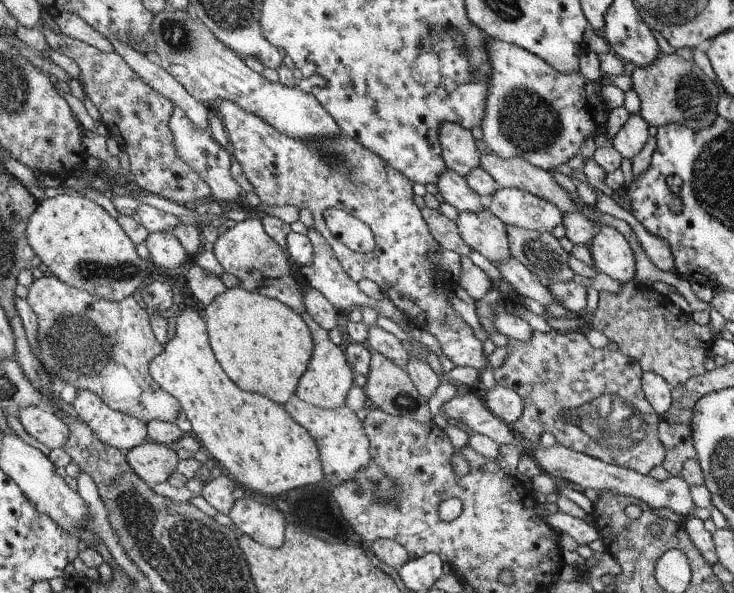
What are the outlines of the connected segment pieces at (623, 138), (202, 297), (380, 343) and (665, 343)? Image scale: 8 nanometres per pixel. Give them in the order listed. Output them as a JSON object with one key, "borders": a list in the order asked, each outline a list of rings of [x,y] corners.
{"borders":[[[[640,113],[629,114],[628,122],[623,124],[618,134],[612,138],[612,145],[622,158],[632,162],[632,158],[644,148],[649,137],[648,127],[649,124]]],[[[196,263],[184,270],[192,296],[202,304],[208,306],[219,294],[228,290],[228,282],[218,275],[206,274]]],[[[374,324],[368,328],[367,339],[372,350],[383,354],[406,370],[410,353],[402,347],[401,340],[395,334]]],[[[635,278],[620,286],[621,290],[614,293],[604,284],[595,312],[586,316],[587,327],[602,331],[610,342],[618,344],[620,352],[633,358],[643,372],[656,372],[673,387],[702,375],[706,371],[704,358],[718,338],[712,325],[696,323],[691,314],[676,308],[668,296],[658,293],[652,286],[640,284]]]]}

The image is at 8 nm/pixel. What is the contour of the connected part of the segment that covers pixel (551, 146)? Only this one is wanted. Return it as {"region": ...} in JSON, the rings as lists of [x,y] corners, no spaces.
{"region":[[[495,38],[486,42],[486,52],[492,72],[490,72],[490,88],[486,96],[486,110],[481,128],[489,152],[493,152],[502,160],[516,156],[524,157],[524,160],[530,162],[532,166],[550,171],[580,153],[580,147],[588,137],[594,139],[605,132],[610,108],[601,96],[601,89],[602,86],[612,84],[606,75],[600,80],[592,81],[587,80],[580,72],[562,74],[525,48]]]}

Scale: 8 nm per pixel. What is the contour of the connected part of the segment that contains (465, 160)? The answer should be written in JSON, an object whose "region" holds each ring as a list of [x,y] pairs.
{"region":[[[442,122],[439,138],[442,158],[448,170],[454,170],[465,178],[470,170],[480,167],[481,154],[471,130],[453,122]]]}

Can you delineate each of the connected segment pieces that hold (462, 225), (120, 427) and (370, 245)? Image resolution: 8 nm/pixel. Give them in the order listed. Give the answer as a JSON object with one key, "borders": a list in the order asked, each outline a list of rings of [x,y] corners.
{"borders":[[[[490,209],[459,212],[455,223],[462,240],[472,251],[480,252],[494,265],[510,260],[507,226]]],[[[92,390],[76,393],[71,411],[96,434],[96,438],[118,450],[132,450],[146,442],[146,424],[139,418],[112,410]]],[[[332,207],[323,217],[332,236],[350,250],[367,253],[375,247],[372,229],[353,214]]]]}

